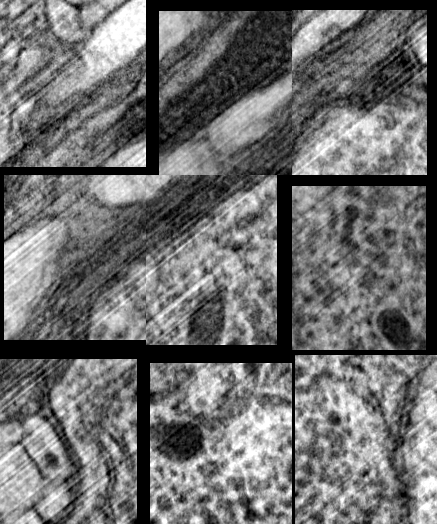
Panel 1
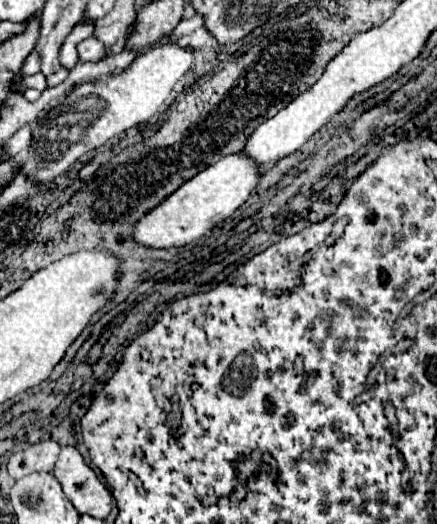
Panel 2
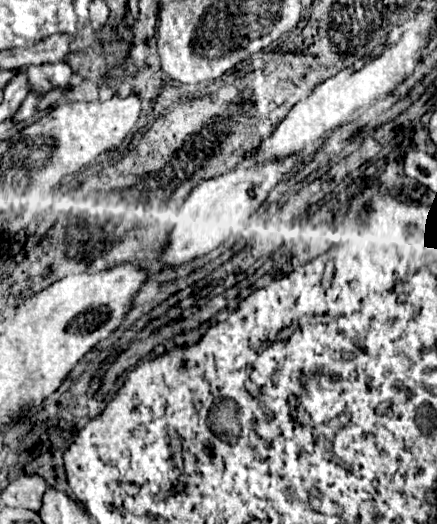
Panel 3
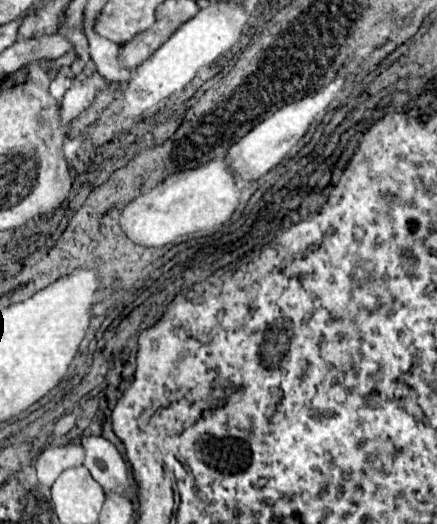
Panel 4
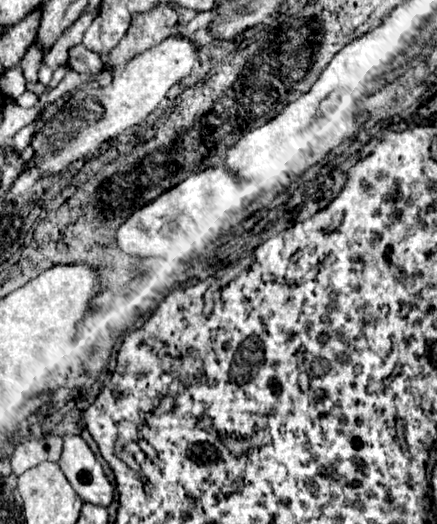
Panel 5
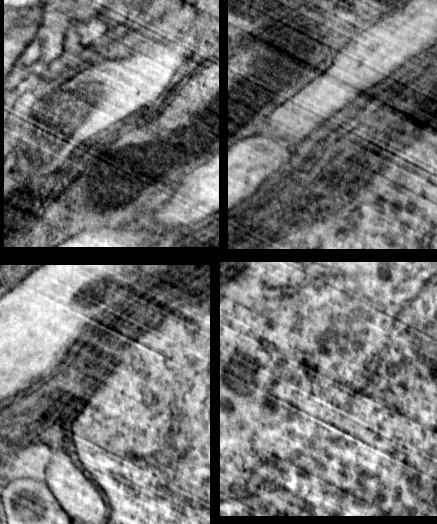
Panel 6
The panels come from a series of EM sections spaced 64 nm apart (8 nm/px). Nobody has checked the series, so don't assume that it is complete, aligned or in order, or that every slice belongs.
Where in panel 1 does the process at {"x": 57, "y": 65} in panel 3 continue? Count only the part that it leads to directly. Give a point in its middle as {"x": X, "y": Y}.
{"x": 62, "y": 16}

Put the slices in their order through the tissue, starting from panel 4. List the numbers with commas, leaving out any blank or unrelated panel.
4, 1, 5, 2, 6, 3

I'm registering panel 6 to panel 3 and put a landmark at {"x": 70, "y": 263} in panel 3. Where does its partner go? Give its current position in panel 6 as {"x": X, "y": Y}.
{"x": 89, "y": 216}

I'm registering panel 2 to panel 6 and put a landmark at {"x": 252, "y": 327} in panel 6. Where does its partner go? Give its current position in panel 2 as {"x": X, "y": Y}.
{"x": 251, "y": 335}

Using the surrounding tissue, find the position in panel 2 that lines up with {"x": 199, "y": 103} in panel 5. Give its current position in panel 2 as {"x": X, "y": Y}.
{"x": 205, "y": 97}

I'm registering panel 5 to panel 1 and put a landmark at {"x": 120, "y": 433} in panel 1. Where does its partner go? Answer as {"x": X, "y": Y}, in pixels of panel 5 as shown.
{"x": 155, "y": 451}

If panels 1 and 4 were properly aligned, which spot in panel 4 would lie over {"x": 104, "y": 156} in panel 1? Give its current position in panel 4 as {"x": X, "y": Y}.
{"x": 151, "y": 194}

